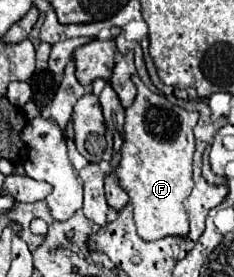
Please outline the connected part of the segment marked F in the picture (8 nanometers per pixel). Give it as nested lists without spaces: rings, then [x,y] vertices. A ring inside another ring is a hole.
[[[133,75],[133,83],[137,87],[137,97],[135,103],[125,109],[125,139],[121,145],[121,159],[119,165],[115,169],[109,167],[105,175],[115,173],[119,179],[119,187],[127,191],[129,203],[133,205],[137,235],[141,239],[155,241],[167,235],[187,239],[189,221],[183,201],[193,189],[193,127],[197,125],[199,113],[185,111],[169,103],[163,95],[147,89],[137,75]]]

